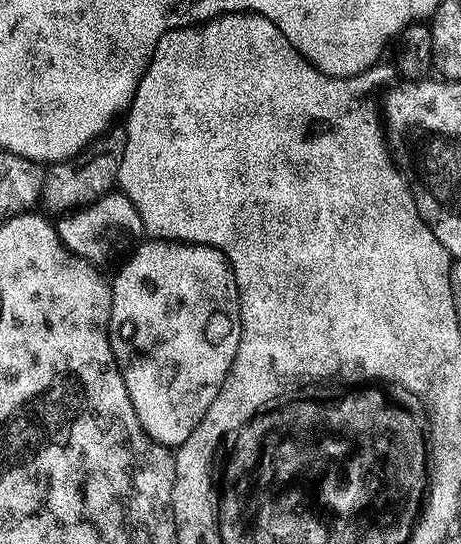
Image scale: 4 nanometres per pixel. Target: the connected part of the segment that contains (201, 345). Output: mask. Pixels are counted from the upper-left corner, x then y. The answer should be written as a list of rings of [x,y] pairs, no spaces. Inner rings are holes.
[[[147,239],[135,246],[133,252],[118,266],[119,274],[111,287],[111,318],[107,324],[107,338],[115,356],[117,367],[125,379],[125,391],[129,391],[129,399],[133,403],[133,411],[137,411],[137,419],[141,419],[141,427],[150,435],[151,440],[168,447],[178,447],[189,439],[193,427],[205,419],[205,411],[217,399],[221,387],[231,370],[233,359],[243,341],[243,327],[239,314],[239,288],[235,282],[236,270],[231,269],[232,262],[221,251],[203,245],[189,245],[182,241],[161,241]]]

